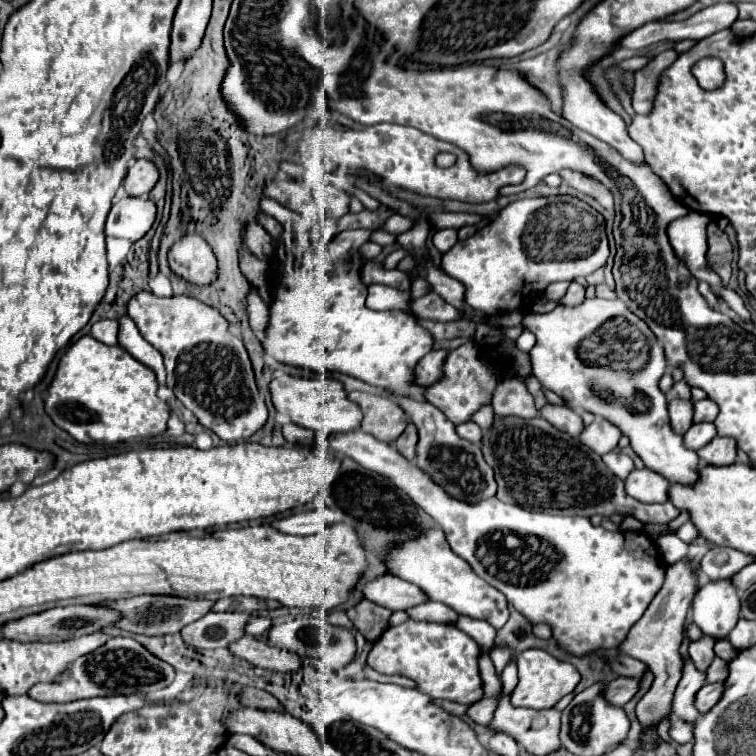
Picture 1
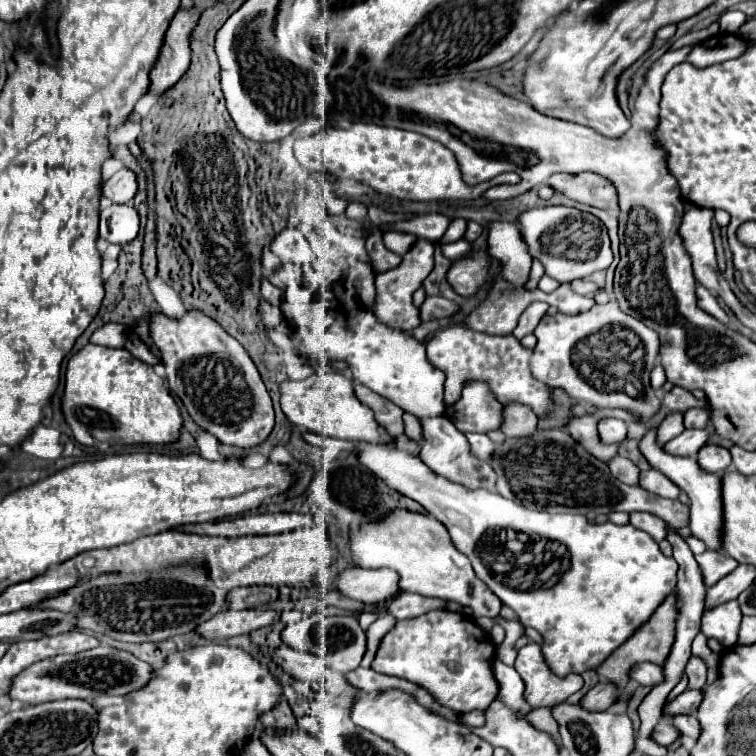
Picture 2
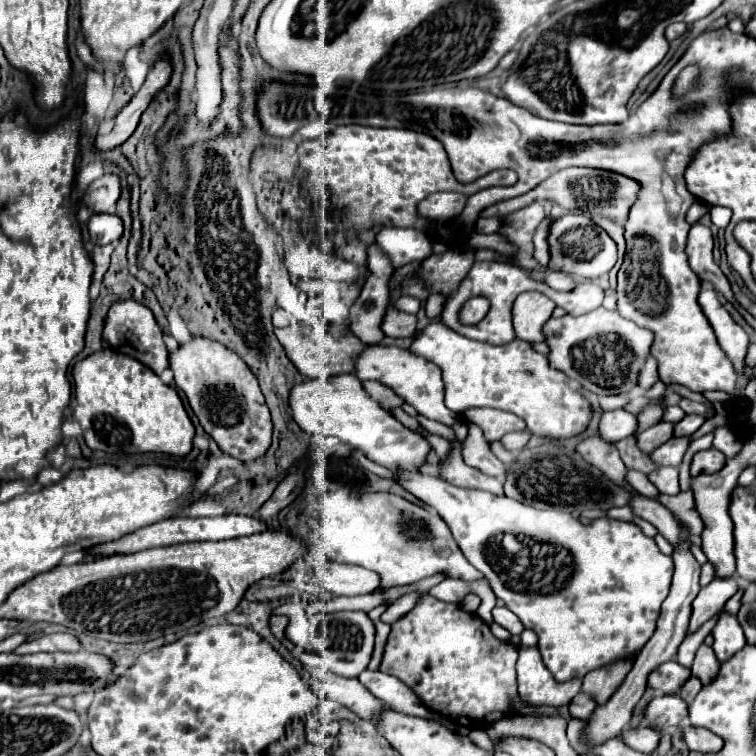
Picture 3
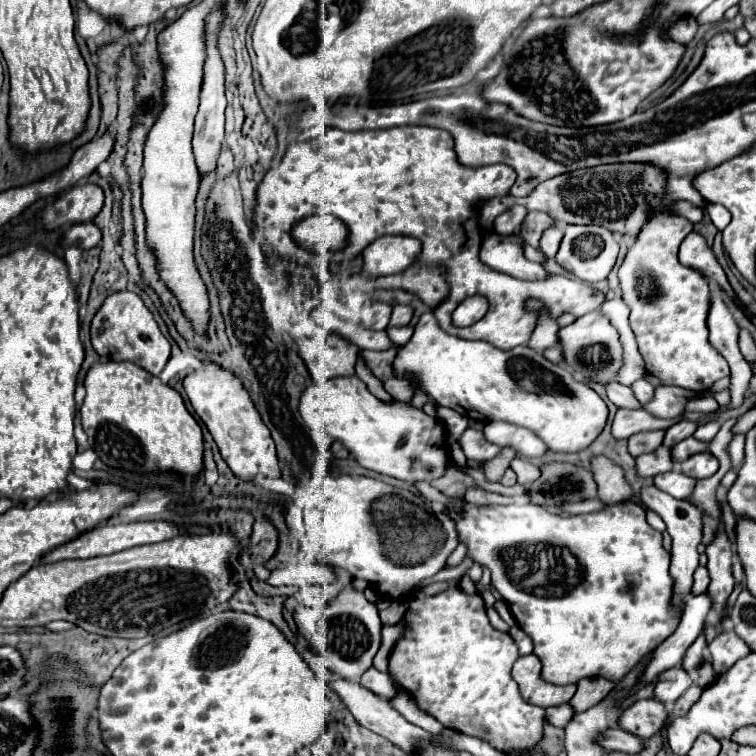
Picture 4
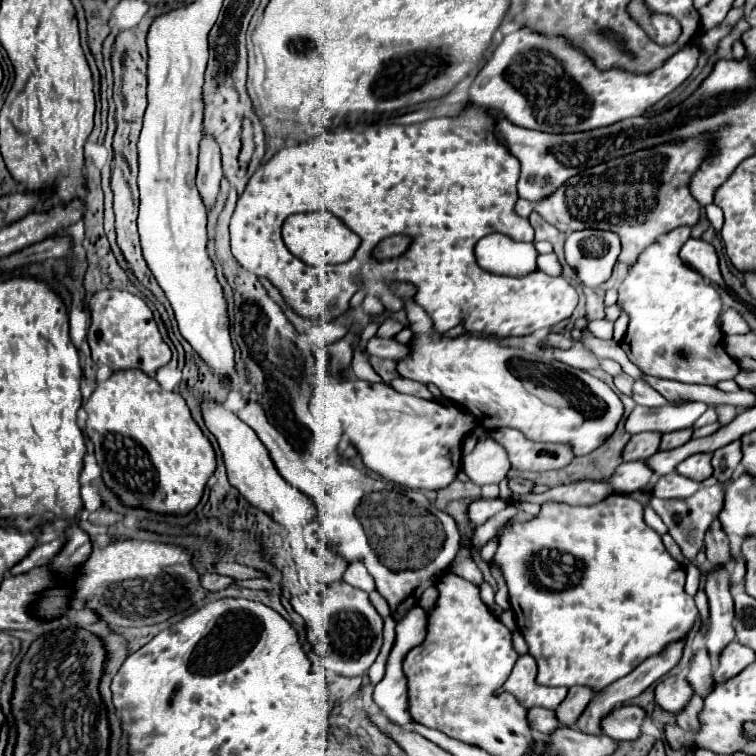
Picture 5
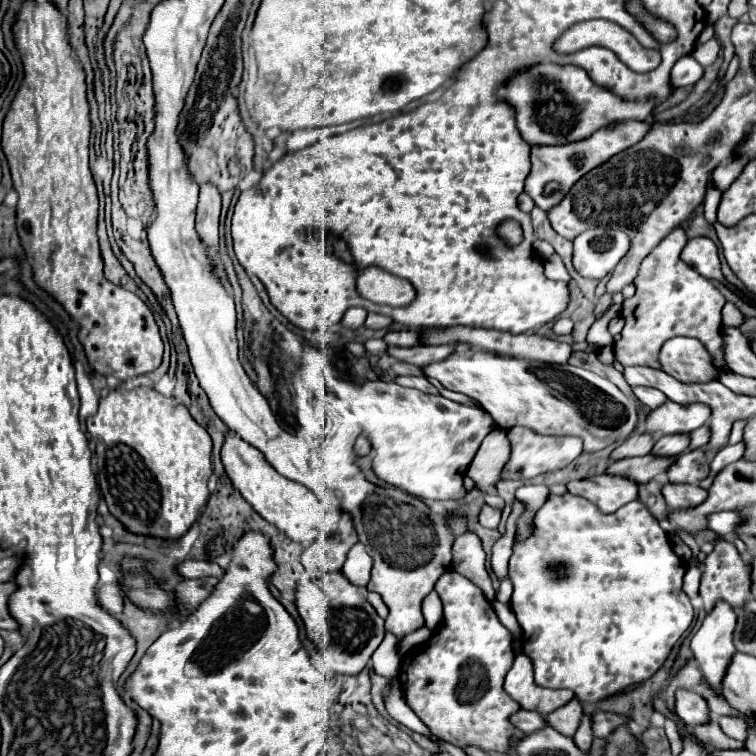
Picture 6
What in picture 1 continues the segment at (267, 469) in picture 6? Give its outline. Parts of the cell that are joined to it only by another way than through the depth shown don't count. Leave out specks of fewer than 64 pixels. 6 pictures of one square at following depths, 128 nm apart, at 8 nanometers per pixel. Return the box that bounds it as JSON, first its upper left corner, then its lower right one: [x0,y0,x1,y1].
[128,290,268,442]

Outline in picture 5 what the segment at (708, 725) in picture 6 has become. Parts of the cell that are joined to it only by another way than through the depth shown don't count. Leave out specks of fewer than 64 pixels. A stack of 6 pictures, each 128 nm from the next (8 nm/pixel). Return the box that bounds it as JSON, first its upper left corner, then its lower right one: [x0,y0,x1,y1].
[676,694,702,730]

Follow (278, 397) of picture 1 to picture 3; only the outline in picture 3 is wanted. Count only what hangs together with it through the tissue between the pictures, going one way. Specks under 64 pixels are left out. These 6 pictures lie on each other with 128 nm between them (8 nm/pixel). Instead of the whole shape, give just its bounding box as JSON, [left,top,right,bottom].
[288,374,430,470]

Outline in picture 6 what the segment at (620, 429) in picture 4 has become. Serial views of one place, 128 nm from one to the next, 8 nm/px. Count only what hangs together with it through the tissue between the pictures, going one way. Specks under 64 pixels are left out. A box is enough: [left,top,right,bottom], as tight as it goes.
[646,402,710,434]

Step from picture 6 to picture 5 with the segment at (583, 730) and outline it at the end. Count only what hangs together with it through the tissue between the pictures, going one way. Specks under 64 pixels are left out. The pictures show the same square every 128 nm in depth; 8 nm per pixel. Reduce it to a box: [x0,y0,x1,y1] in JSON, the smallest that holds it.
[576,636,686,732]

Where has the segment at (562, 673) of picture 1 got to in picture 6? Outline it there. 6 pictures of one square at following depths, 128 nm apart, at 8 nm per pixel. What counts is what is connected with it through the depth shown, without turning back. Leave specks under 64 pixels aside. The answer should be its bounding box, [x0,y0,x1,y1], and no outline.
[504,654,574,716]

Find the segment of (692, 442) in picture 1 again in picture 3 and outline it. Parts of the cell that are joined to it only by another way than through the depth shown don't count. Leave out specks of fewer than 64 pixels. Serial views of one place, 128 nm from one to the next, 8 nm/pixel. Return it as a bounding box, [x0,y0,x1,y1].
[650,438,690,466]

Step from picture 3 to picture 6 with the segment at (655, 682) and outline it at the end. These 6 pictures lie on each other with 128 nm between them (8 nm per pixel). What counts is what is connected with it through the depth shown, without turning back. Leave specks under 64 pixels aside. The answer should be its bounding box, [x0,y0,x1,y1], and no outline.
[674,688,710,724]

